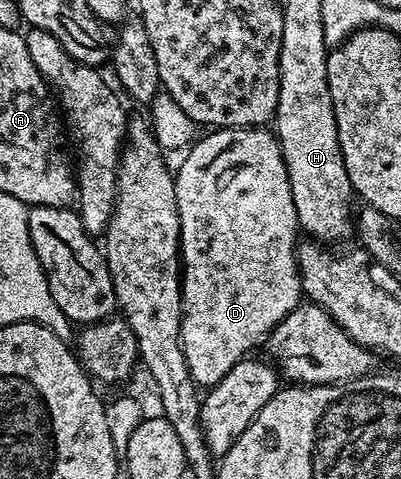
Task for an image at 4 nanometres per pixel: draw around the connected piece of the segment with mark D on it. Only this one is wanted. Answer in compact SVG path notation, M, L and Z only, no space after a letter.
M224 127L211 130L201 139L202 136L181 156L174 188L182 234L182 352L195 384L209 389L226 376L228 369L247 358L258 342L259 346L288 313L300 306L304 296L298 272L298 214L275 132L256 127Z

